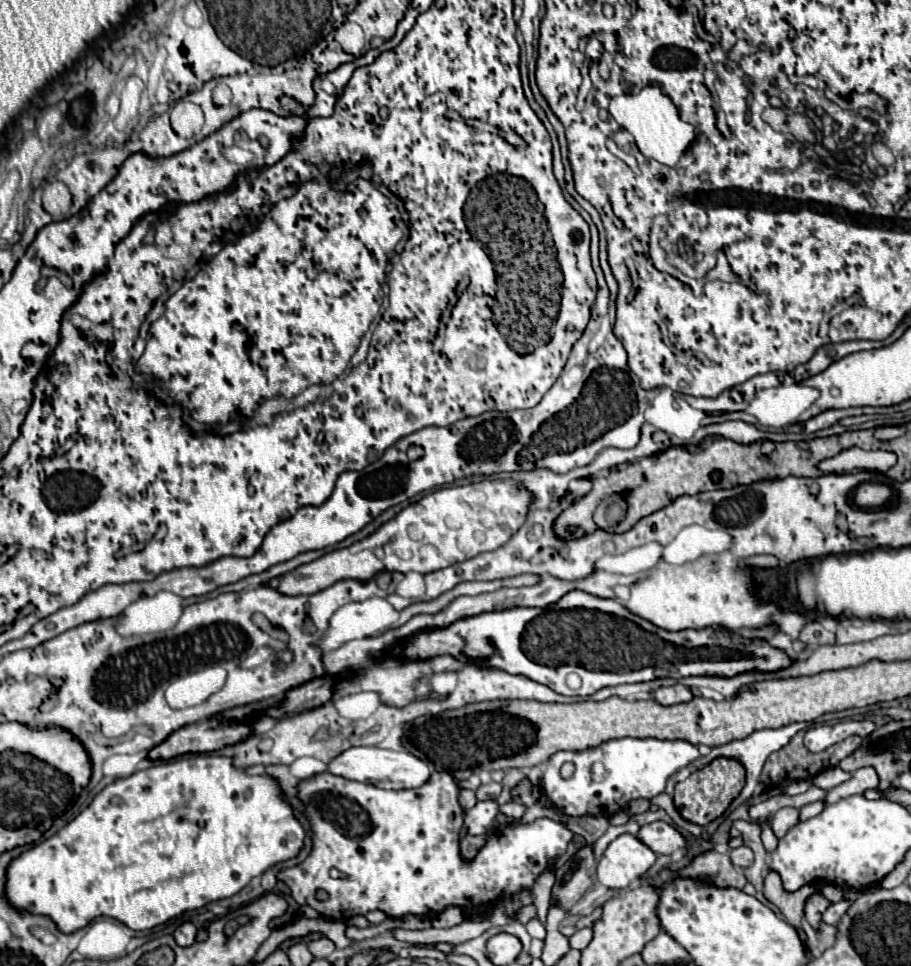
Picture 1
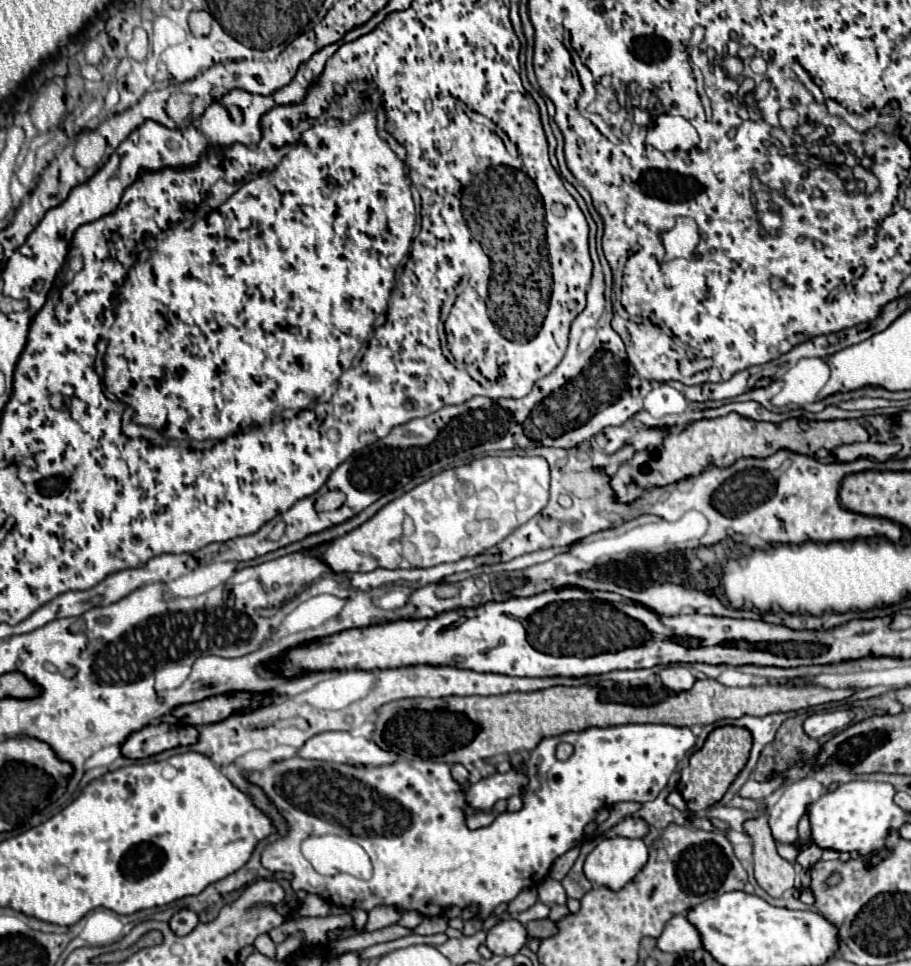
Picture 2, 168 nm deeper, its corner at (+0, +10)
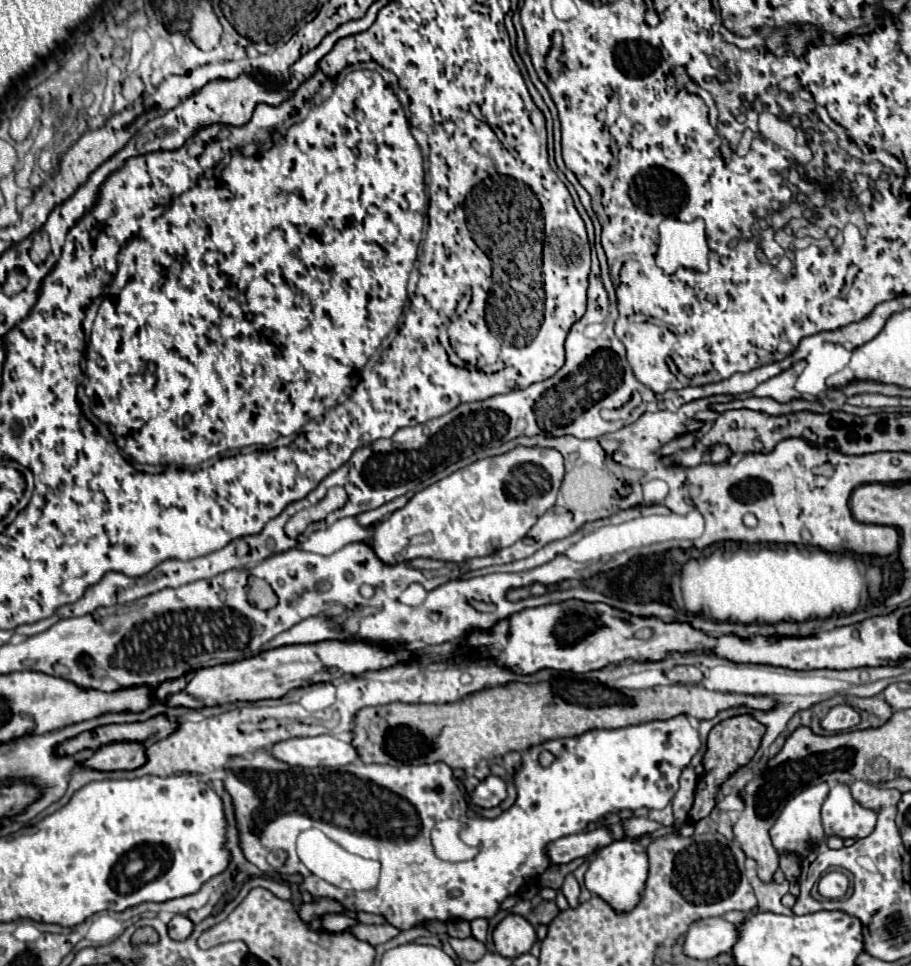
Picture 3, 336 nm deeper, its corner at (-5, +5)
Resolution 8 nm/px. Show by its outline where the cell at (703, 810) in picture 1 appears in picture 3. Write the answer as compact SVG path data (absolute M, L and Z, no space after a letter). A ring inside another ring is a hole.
M737 715L731 719L725 719L721 723L717 723L707 739L707 751L703 757L703 773L699 777L699 789L697 789L697 797L695 803L689 811L687 823L697 823L701 817L697 815L697 809L713 809L715 807L715 793L719 789L719 783L723 783L733 771L737 771L741 765L747 765L751 761L751 757L755 755L755 751L759 749L759 743L763 739L763 725L759 725L759 721L755 721L753 715Z

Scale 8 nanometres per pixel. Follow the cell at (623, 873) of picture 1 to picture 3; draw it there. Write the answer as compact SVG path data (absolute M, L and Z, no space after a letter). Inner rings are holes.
M613 841L611 845L603 847L597 857L589 863L589 869L585 873L585 887L607 901L615 913L631 911L645 889L647 881L647 853L639 843L633 841Z

